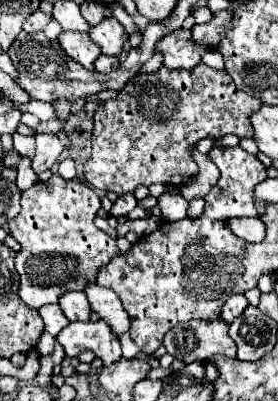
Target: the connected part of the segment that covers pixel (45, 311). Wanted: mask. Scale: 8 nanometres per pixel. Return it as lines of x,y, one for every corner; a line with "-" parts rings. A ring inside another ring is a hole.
57,303
55,305
43,305
39,309
39,315
41,315
43,323
45,323
45,331
51,333
53,337
57,337
59,331
69,325
67,317
63,315
63,311
61,311
61,307

